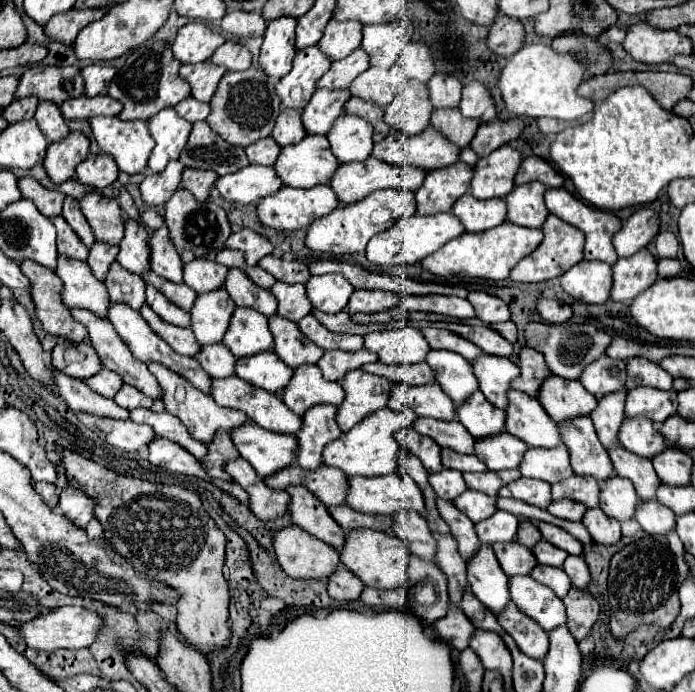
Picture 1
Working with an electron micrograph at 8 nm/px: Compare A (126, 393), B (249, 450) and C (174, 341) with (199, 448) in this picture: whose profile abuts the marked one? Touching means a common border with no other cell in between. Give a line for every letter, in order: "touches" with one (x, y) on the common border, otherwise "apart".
A: touches (141, 406)
B: apart
C: apart

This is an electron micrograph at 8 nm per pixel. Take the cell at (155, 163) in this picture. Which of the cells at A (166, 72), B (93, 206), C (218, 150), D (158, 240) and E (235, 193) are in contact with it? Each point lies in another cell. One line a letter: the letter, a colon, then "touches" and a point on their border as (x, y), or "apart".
A: touches (159, 111)
B: apart
C: touches (186, 142)
D: apart
E: apart

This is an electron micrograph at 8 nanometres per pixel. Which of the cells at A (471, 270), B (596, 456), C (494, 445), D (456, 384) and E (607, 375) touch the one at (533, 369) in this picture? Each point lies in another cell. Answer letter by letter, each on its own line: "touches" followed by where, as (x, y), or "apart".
A: apart
B: apart
C: apart
D: apart
E: apart

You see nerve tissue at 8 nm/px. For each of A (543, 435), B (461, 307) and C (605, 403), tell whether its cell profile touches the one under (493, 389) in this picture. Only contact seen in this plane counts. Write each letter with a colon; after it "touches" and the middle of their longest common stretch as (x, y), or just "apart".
A: touches (506, 398)
B: apart
C: apart

